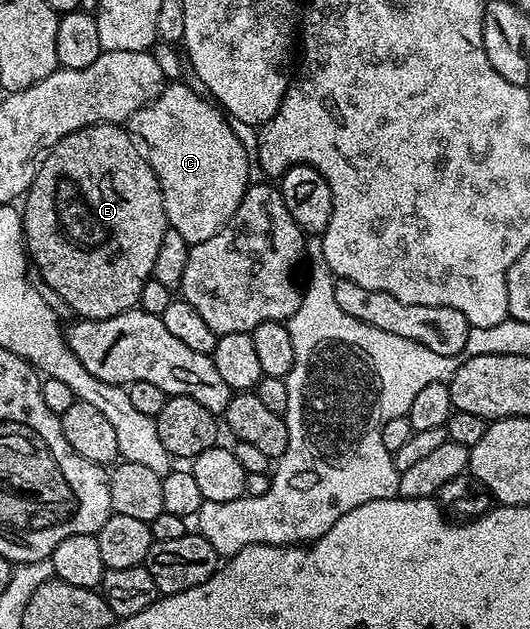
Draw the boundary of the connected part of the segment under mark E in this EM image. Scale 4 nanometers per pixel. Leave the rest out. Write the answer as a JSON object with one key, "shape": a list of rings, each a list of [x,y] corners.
{"shape":[[[99,122],[97,126],[82,128],[70,136],[66,136],[53,150],[49,150],[48,157],[40,165],[40,171],[36,174],[34,184],[28,189],[27,195],[23,199],[22,217],[24,220],[24,245],[35,273],[36,270],[40,273],[41,280],[76,313],[76,316],[81,319],[92,318],[93,320],[113,318],[122,312],[133,309],[139,303],[142,288],[152,277],[154,260],[158,257],[162,236],[170,229],[168,217],[164,211],[164,197],[160,191],[160,181],[156,179],[155,172],[140,153],[140,148],[136,145],[132,135],[123,125],[111,122]]]}

